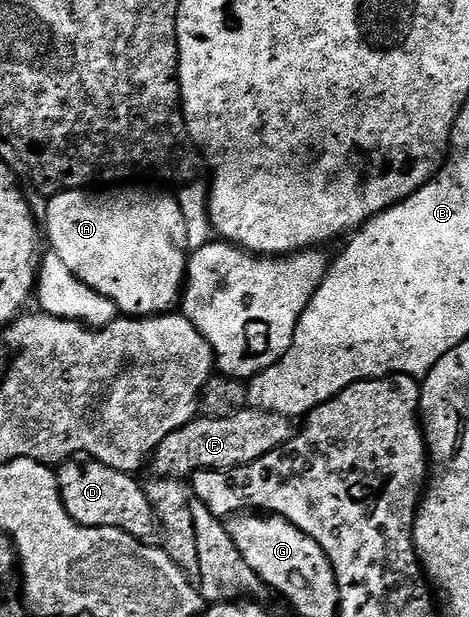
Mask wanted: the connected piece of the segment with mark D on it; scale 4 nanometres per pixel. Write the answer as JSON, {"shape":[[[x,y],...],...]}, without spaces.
{"shape":[[[67,460],[57,467],[58,491],[62,497],[64,508],[72,520],[82,526],[103,526],[104,528],[120,528],[141,542],[153,543],[159,537],[160,527],[154,516],[152,504],[148,504],[148,496],[143,483],[137,482],[137,477],[125,474],[119,470],[108,468],[104,464],[90,460]]]}

